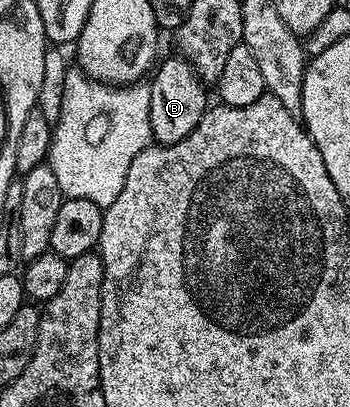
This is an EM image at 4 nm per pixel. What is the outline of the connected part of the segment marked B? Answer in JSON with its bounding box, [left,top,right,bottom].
[148,57,208,147]

